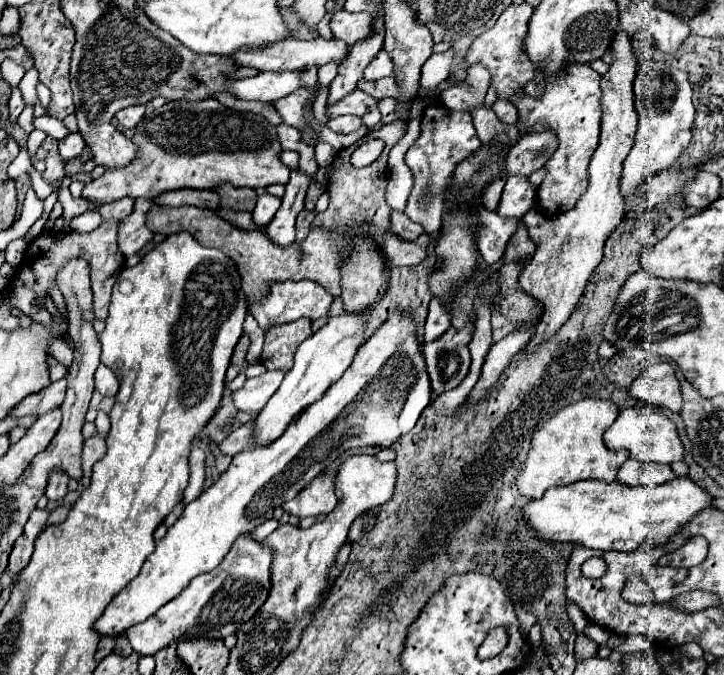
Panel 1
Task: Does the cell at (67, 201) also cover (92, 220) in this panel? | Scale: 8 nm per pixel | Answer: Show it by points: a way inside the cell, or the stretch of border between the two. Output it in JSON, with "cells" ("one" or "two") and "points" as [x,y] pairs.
{"cells":"two","points":[[72,221],[78,215],[82,215],[82,213],[85,213],[86,211],[89,211],[91,209],[97,209]]}

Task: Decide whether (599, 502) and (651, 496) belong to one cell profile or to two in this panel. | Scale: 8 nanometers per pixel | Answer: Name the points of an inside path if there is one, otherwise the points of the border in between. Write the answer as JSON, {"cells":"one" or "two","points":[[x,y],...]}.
{"cells":"one","points":[[599,504]]}

